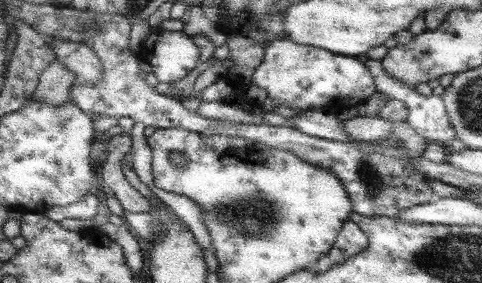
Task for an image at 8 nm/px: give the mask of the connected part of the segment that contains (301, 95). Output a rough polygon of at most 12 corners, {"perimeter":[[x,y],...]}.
{"perimeter":[[267,41],[252,83],[302,111],[378,92],[361,60]]}

